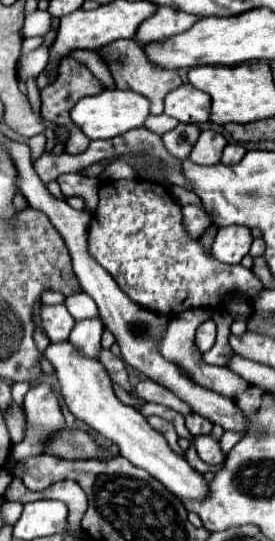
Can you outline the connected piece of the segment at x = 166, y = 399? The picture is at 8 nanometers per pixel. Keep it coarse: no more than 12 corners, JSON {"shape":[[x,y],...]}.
{"shape":[[150,381],[134,387],[142,399],[166,405],[186,415],[190,407],[182,405],[170,389]]}

